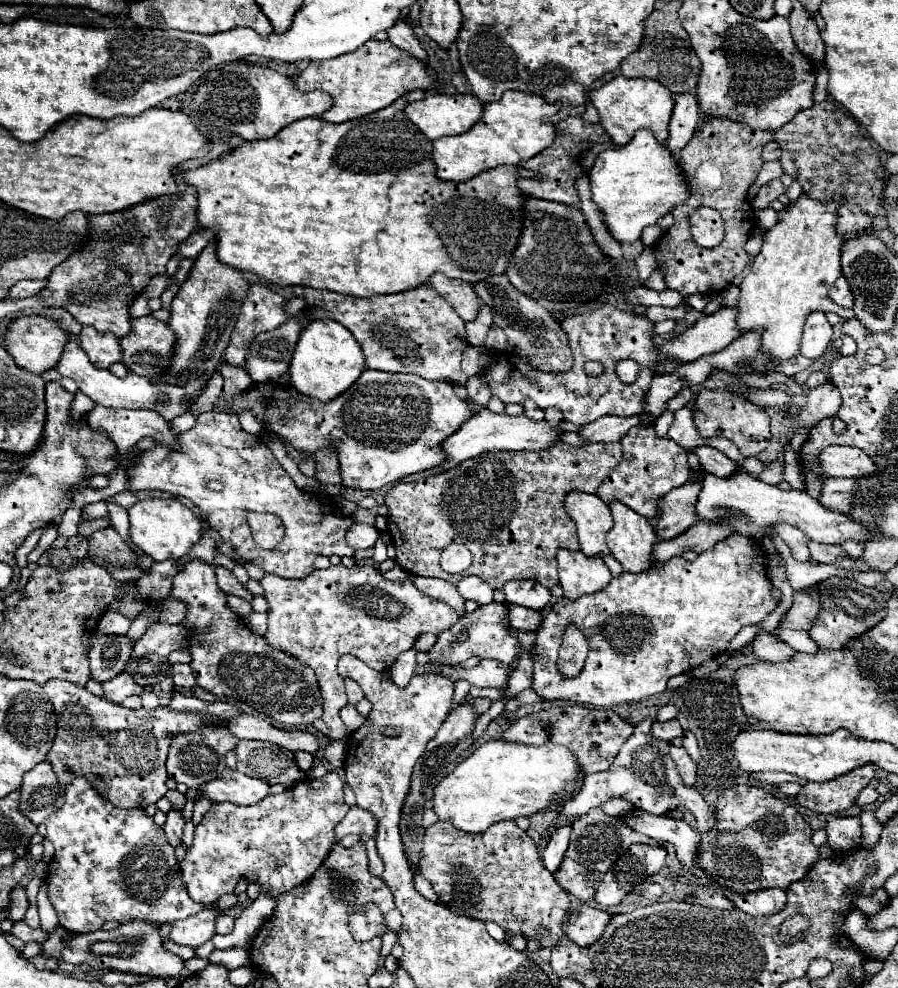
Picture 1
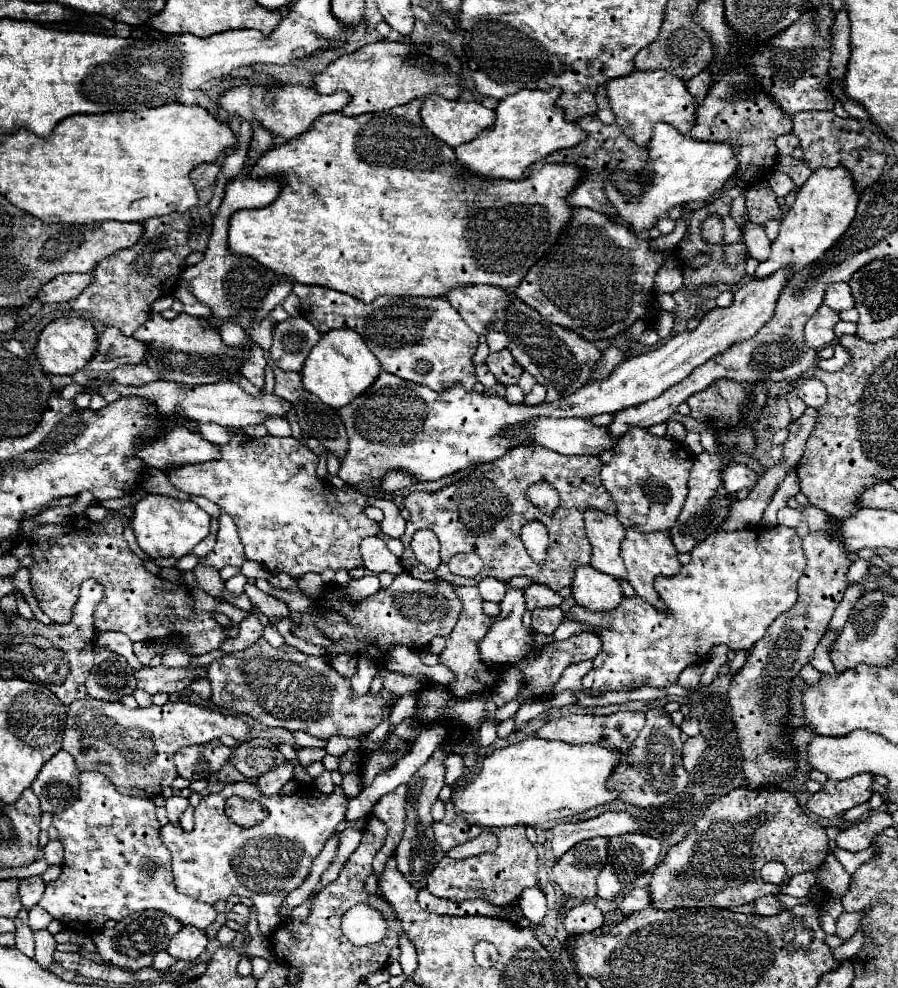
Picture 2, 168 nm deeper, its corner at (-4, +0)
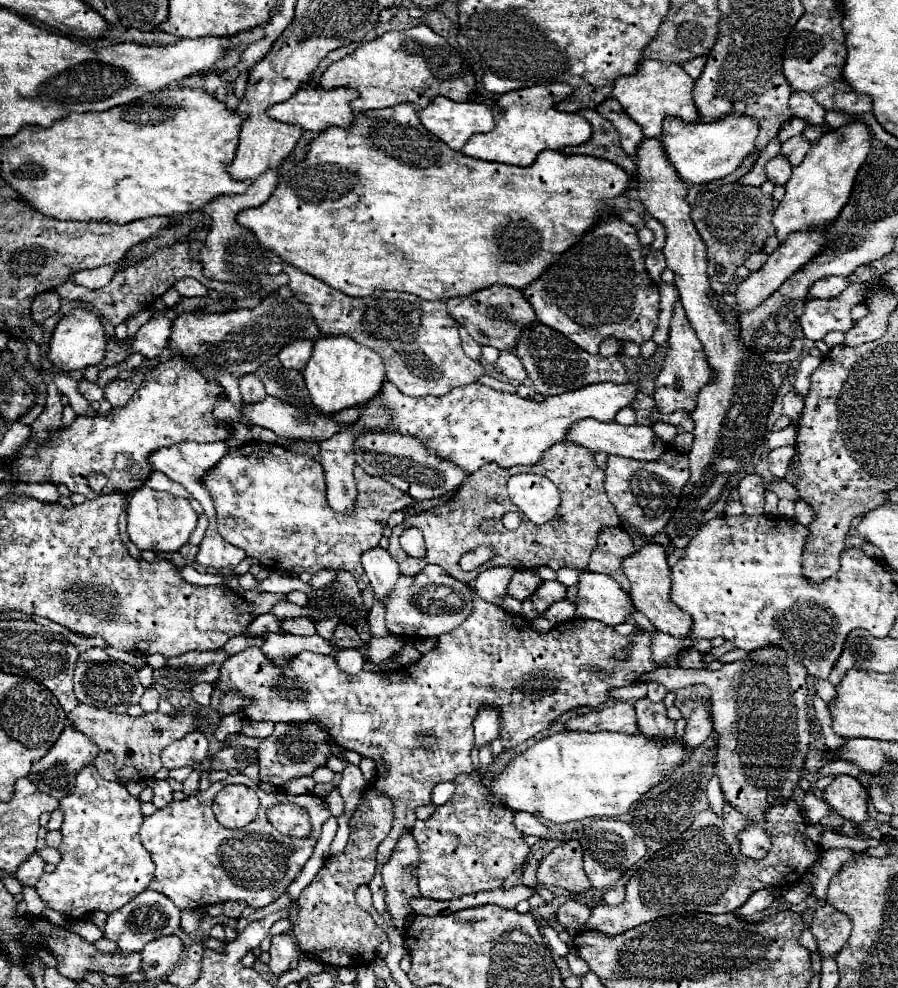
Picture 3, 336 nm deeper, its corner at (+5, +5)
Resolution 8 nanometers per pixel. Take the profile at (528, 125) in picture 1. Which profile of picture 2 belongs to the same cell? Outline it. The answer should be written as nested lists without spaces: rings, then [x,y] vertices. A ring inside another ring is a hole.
[[[519,90],[517,94],[503,98],[495,110],[495,126],[483,130],[469,144],[457,146],[457,158],[463,162],[463,166],[487,178],[527,178],[531,166],[537,160],[549,156],[551,152],[573,148],[587,138],[585,130],[581,130],[575,122],[565,120],[563,108],[555,104],[555,98],[559,98],[559,94],[561,90]]]

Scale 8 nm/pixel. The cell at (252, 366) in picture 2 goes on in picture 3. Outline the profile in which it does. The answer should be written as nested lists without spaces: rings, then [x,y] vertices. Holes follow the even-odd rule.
[[[252,373],[238,377],[238,383],[240,383],[240,393],[244,401],[260,401],[260,397],[266,395],[262,381]]]

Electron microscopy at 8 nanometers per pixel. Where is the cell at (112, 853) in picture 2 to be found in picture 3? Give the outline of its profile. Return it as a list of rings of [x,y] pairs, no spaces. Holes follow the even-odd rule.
[[[86,765],[76,777],[74,793],[60,801],[58,811],[64,815],[60,829],[62,843],[58,847],[62,861],[56,865],[54,873],[42,873],[40,881],[36,883],[36,893],[44,901],[44,907],[54,909],[68,919],[86,919],[94,911],[112,913],[148,889],[150,881],[154,879],[154,861],[140,843],[138,831],[144,817],[140,813],[138,797],[132,797],[124,785],[102,779],[94,765]]]

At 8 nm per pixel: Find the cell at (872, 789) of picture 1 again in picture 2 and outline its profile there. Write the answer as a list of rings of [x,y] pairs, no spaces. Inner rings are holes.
[[[865,802],[865,804],[861,804],[861,806],[857,806],[857,808],[851,808],[849,812],[845,812],[841,820],[843,820],[843,822],[857,822],[857,820],[859,820],[863,814],[867,814],[867,812],[869,812],[869,804]]]

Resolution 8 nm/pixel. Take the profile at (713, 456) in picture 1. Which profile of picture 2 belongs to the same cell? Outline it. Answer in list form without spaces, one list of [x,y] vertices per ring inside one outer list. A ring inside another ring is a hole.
[[[731,464],[721,472],[721,476],[723,476],[725,488],[731,494],[735,494],[739,490],[753,490],[753,486],[757,482],[757,478],[755,478],[757,474],[751,468],[747,468],[745,464]]]

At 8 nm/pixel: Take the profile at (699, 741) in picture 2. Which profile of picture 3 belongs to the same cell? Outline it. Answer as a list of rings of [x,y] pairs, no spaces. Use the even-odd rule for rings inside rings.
[[[700,703],[692,717],[688,719],[688,725],[686,725],[686,733],[682,737],[682,745],[686,751],[692,751],[694,747],[702,745],[708,735],[712,733],[712,719],[710,719],[710,709],[708,709],[708,703]]]

